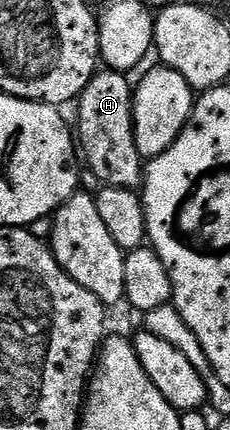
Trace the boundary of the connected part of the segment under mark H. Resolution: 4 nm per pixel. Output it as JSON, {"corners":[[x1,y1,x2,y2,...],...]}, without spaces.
{"corners":[[98,69,81,97,76,99,75,130,79,135,79,150,83,155,84,165,85,162,89,165,90,172,98,178,101,186,137,190,143,182,143,159,135,144,135,124,133,123,135,86,127,79,129,78,118,70]]}

